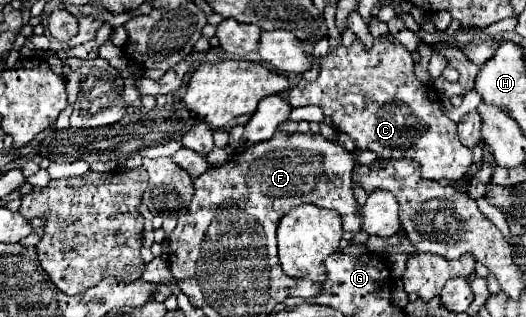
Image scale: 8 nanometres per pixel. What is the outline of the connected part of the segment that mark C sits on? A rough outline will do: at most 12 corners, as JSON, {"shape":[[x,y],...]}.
{"shape":[[393,34],[289,90],[359,150],[457,180],[473,154]]}

